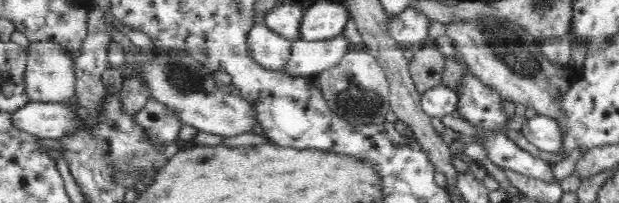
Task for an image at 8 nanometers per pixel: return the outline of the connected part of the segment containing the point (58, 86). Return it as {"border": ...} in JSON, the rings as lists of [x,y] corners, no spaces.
{"border":[[[30,42],[26,47],[27,64],[25,71],[25,94],[32,101],[63,102],[70,101],[75,95],[75,65],[74,57],[71,57],[63,47],[57,43]]]}

